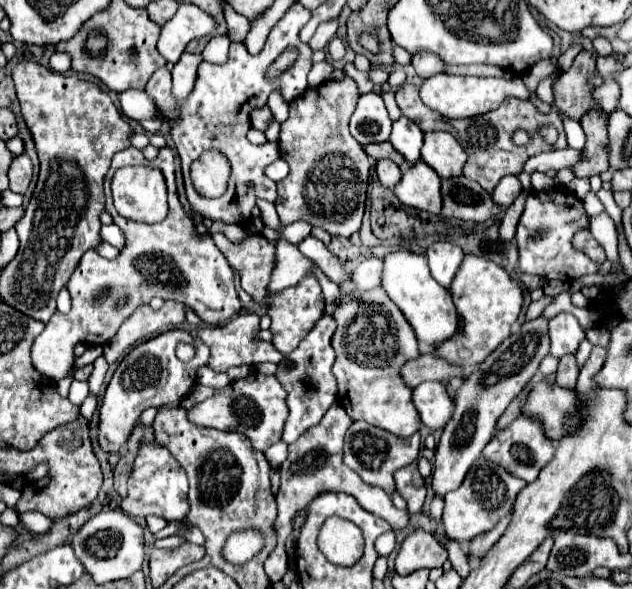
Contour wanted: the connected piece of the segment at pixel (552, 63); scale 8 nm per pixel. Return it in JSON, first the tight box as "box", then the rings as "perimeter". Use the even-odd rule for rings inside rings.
{"box":[524,56,558,90],"perimeter":[[[552,56],[552,58],[538,60],[538,62],[536,62],[536,64],[530,68],[530,76],[526,76],[526,78],[524,78],[526,86],[528,86],[530,90],[536,90],[538,82],[540,82],[544,76],[552,74],[556,68],[558,68],[558,64],[556,64],[556,58],[554,58],[554,56]]]}

